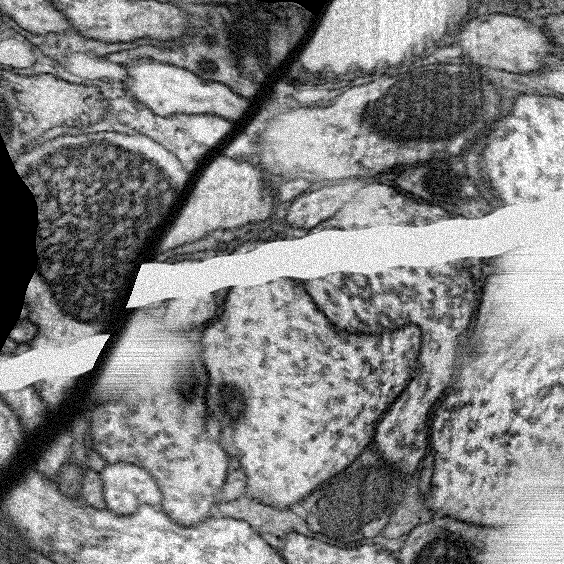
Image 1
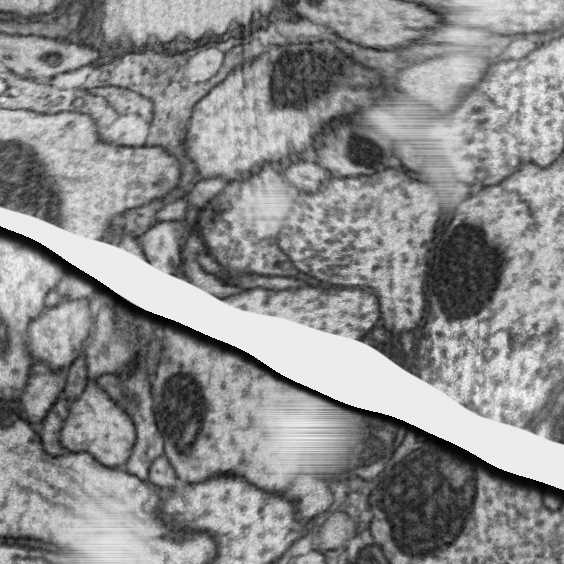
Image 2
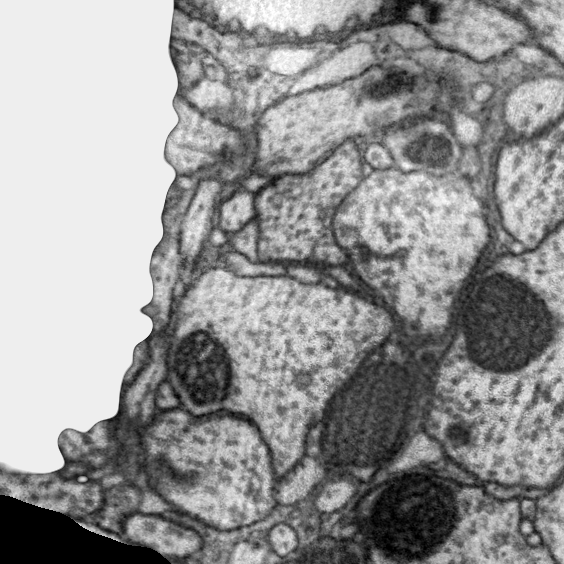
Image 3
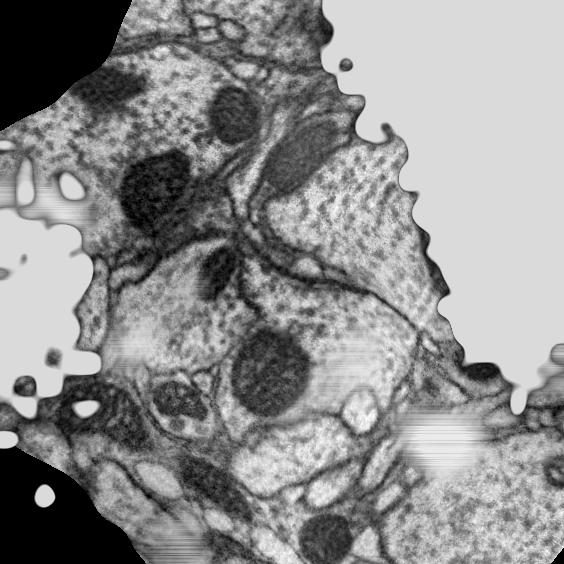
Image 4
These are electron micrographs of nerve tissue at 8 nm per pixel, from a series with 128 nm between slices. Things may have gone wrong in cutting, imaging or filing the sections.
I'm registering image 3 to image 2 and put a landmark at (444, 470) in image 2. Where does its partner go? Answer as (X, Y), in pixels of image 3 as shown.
(429, 499)

